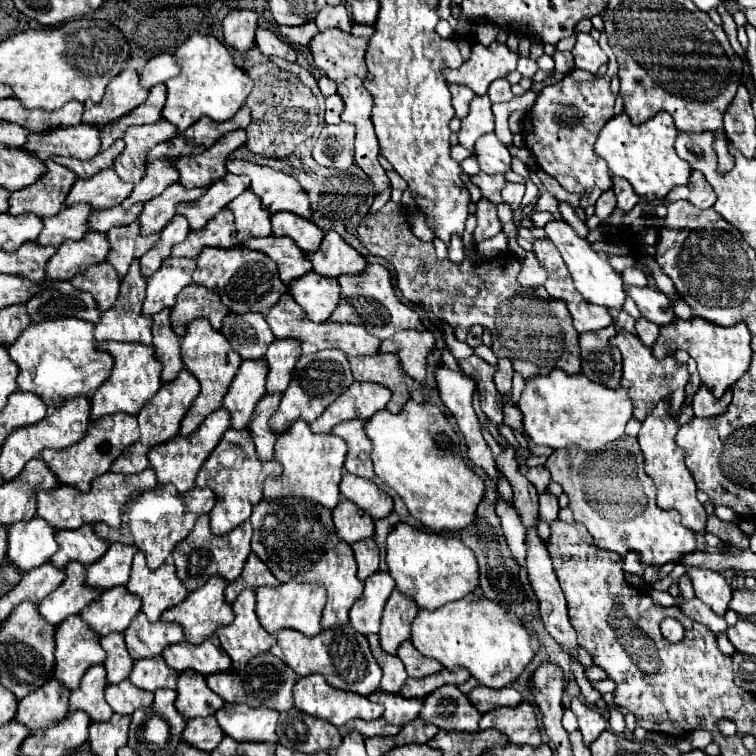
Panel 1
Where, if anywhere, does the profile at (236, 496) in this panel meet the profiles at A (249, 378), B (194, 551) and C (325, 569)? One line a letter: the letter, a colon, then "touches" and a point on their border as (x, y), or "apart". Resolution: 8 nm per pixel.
A: touches (238, 429)
B: touches (225, 534)
C: touches (253, 508)

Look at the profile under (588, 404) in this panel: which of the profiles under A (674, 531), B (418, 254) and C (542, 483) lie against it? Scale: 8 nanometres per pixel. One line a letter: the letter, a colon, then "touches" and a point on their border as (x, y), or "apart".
A: touches (588, 450)
B: touches (554, 369)
C: apart

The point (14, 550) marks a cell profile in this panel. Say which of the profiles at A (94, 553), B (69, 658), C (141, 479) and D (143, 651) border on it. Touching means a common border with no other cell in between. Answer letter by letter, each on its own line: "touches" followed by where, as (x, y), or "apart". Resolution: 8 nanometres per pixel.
A: touches (57, 545)
B: apart
C: touches (46, 521)
D: apart

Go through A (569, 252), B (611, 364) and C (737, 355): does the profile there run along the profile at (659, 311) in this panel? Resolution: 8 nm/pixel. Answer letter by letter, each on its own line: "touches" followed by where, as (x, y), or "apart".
A: touches (624, 291)
B: apart
C: touches (667, 323)

